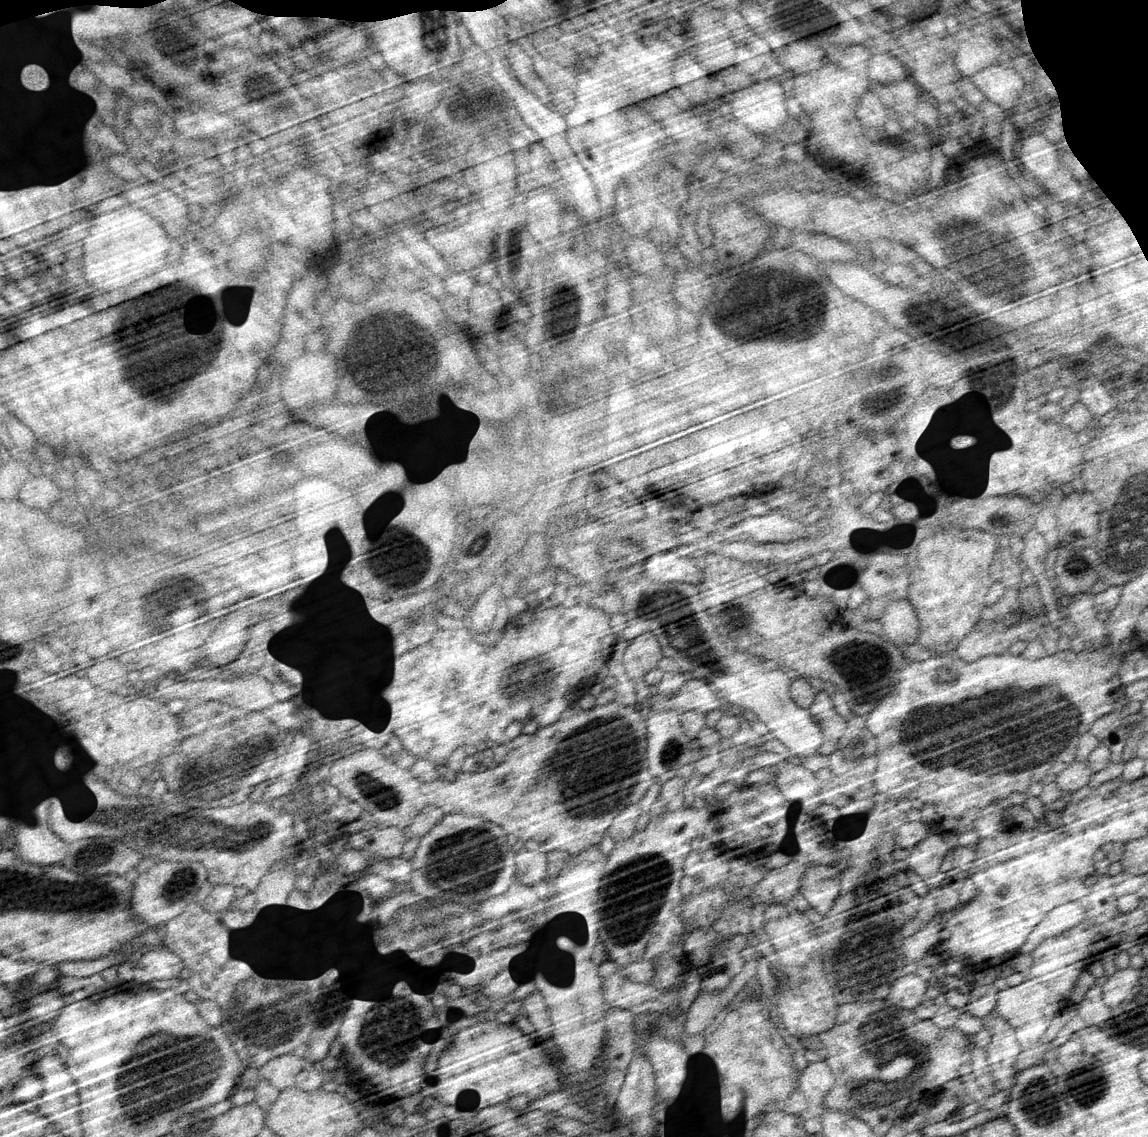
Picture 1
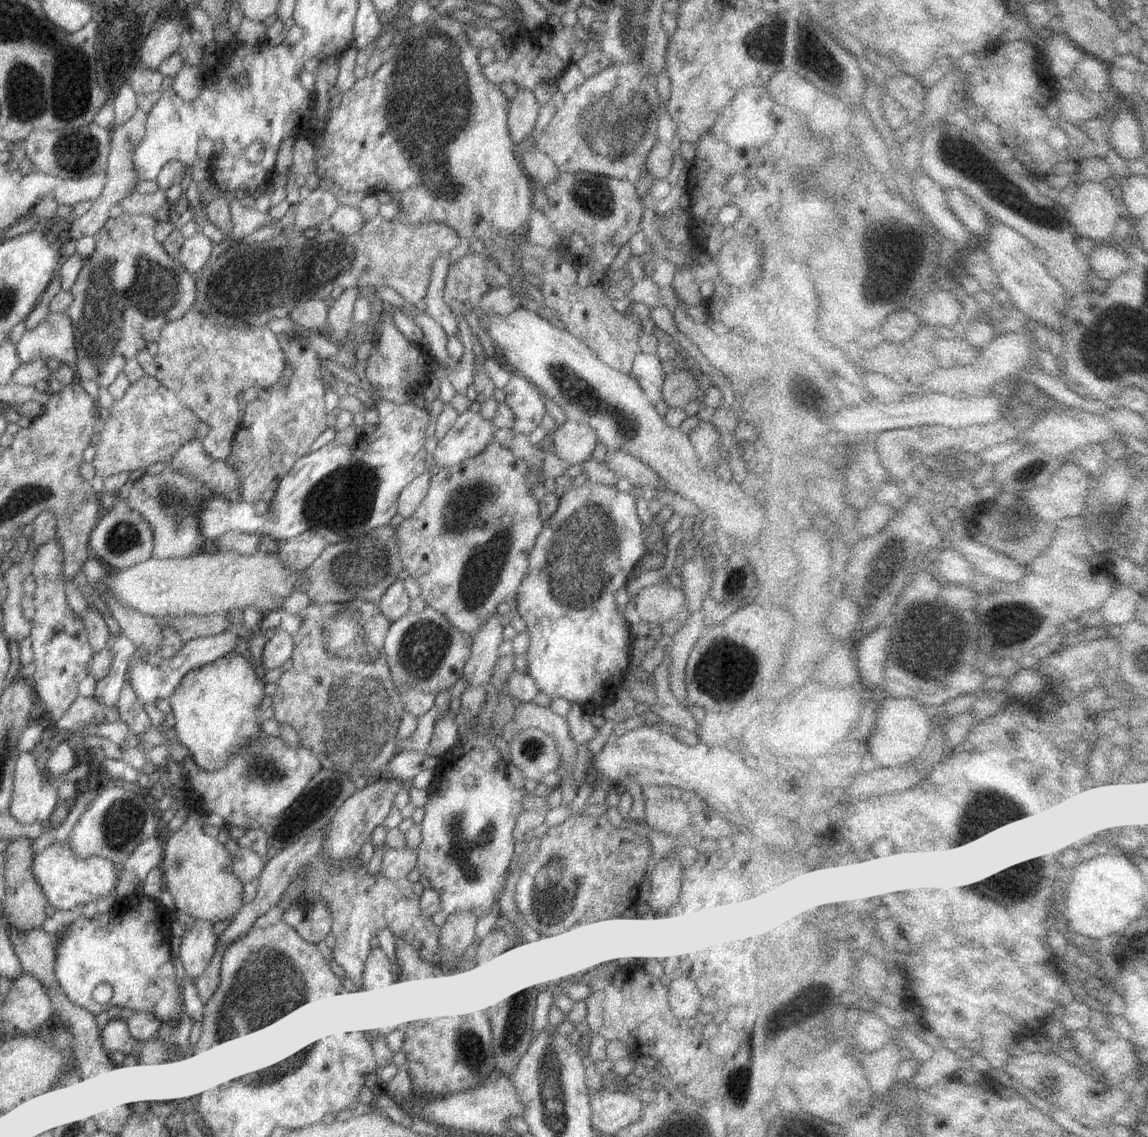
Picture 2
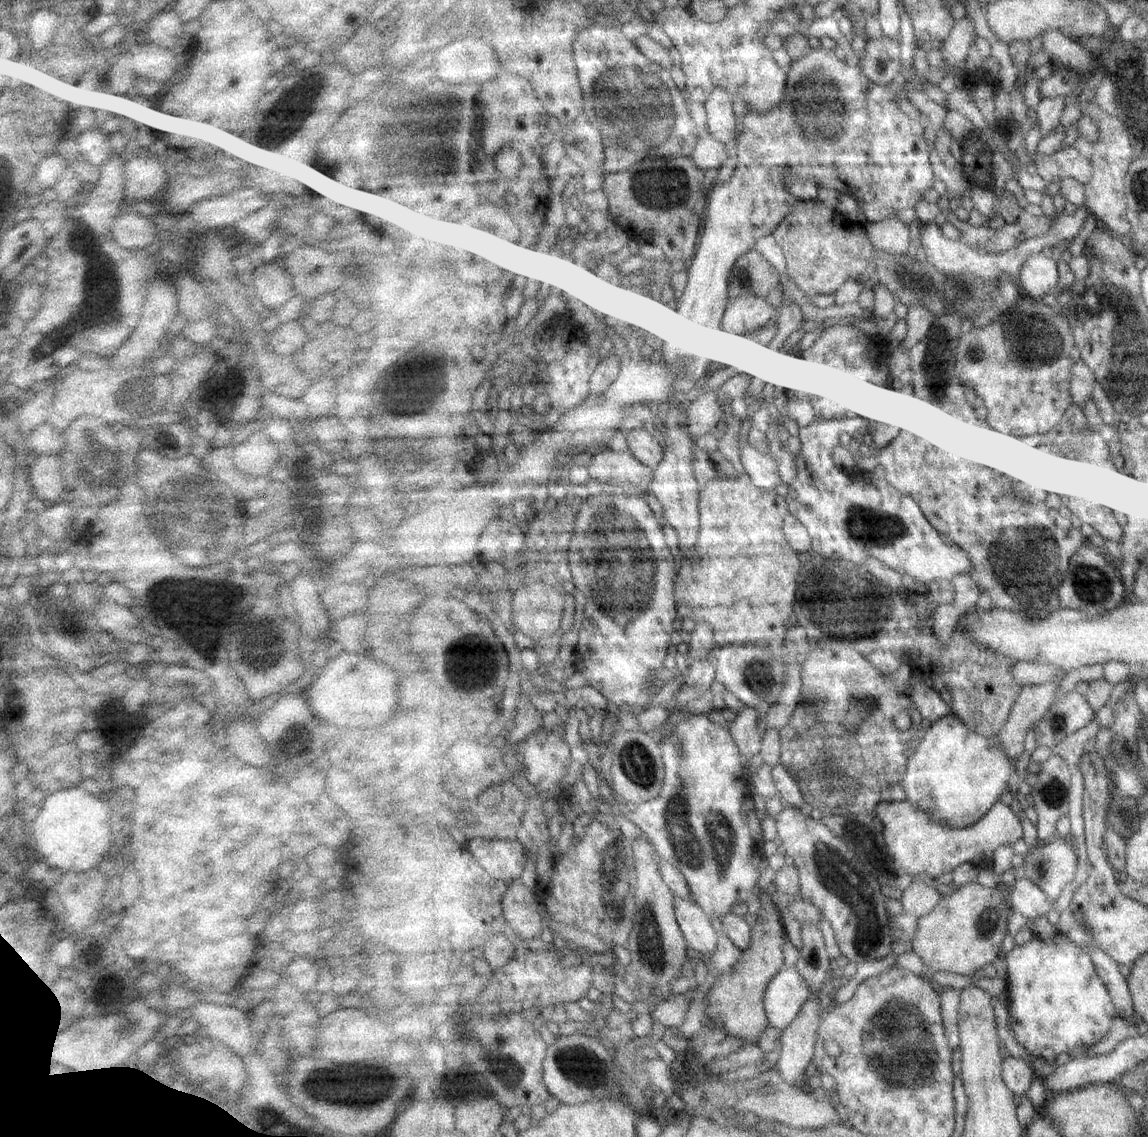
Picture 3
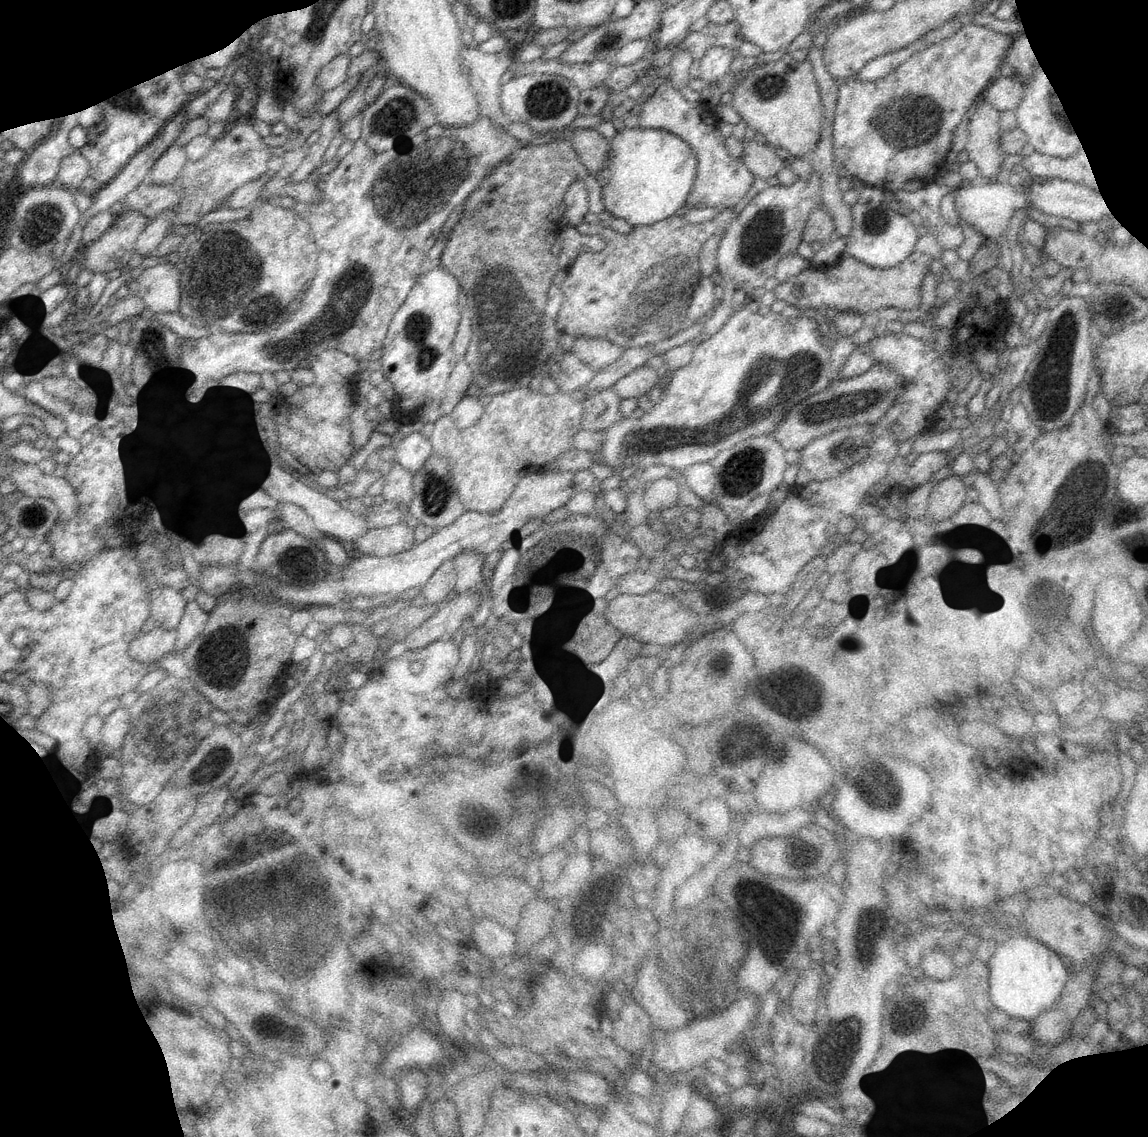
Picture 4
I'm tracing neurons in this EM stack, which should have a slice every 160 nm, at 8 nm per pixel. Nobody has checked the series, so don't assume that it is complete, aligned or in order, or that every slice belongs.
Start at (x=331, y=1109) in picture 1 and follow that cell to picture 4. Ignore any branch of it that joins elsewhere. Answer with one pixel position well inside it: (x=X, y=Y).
(x=781, y=98)

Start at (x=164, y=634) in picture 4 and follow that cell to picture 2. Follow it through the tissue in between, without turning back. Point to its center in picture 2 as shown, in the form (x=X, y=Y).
(x=522, y=112)

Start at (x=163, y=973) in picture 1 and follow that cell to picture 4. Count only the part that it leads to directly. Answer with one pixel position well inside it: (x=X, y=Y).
(x=883, y=236)

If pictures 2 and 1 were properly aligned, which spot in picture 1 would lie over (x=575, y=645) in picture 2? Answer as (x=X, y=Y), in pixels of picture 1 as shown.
(x=450, y=694)

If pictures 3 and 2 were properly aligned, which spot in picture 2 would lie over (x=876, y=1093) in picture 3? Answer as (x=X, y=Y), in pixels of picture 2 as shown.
(x=299, y=1087)

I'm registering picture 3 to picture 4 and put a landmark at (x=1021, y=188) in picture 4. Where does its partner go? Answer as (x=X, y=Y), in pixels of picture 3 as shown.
(x=777, y=1128)

